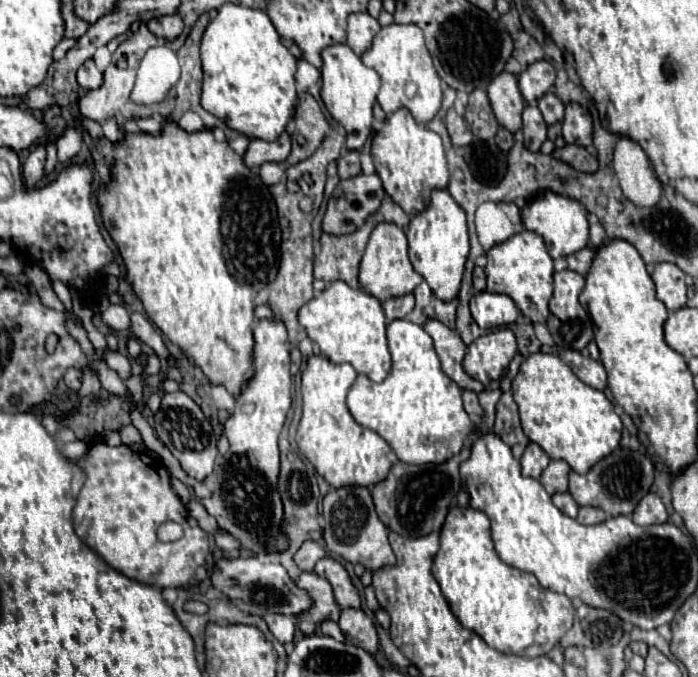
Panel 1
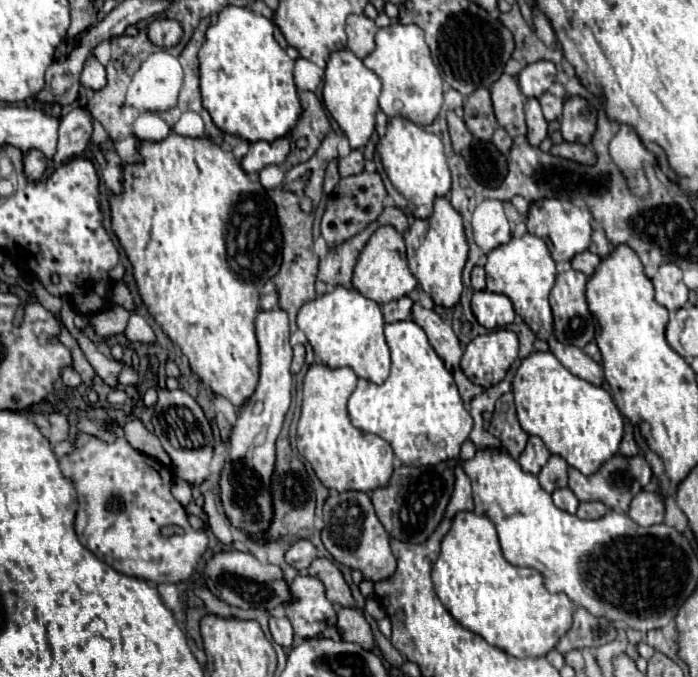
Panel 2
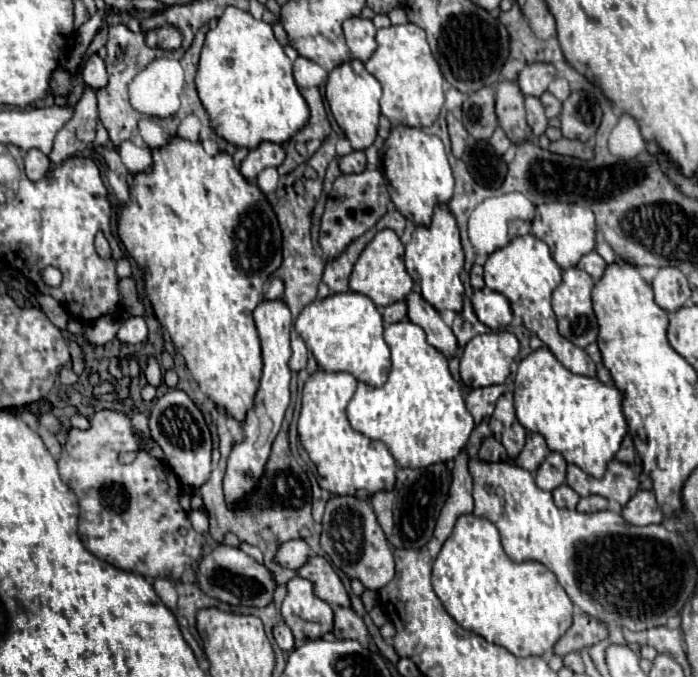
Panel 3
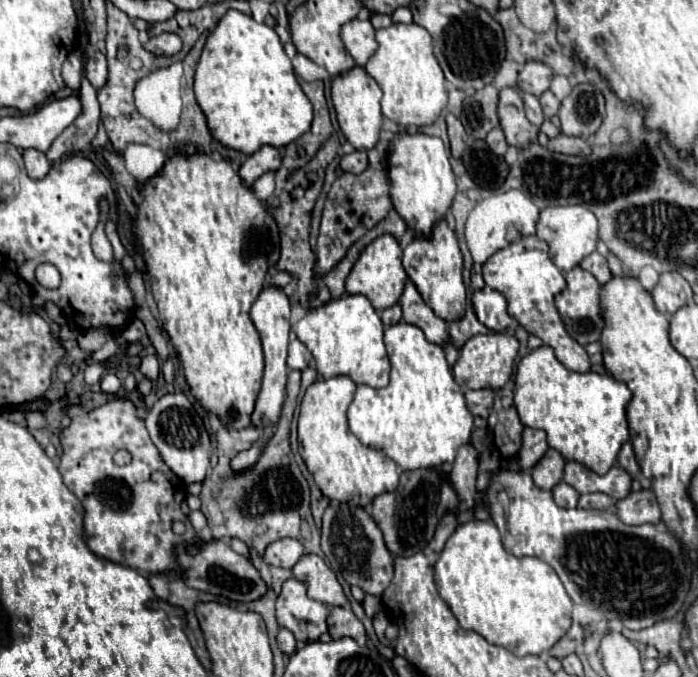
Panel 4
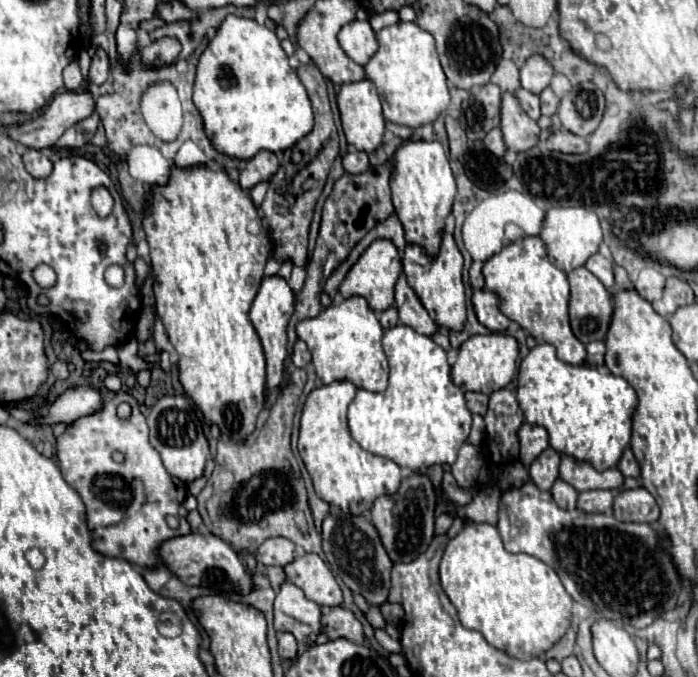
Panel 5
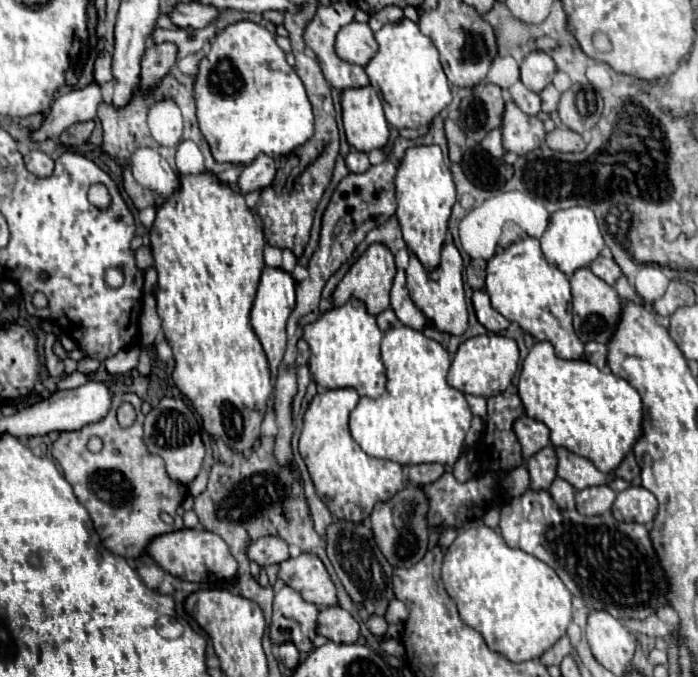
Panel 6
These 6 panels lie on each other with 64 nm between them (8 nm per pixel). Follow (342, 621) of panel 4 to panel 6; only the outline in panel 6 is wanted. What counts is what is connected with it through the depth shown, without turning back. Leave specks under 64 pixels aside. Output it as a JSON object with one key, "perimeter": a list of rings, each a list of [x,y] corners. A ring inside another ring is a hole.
{"perimeter":[[[328,606],[328,608],[320,608],[316,632],[332,642],[354,644],[360,636],[360,626],[350,612],[342,610],[340,606]]]}

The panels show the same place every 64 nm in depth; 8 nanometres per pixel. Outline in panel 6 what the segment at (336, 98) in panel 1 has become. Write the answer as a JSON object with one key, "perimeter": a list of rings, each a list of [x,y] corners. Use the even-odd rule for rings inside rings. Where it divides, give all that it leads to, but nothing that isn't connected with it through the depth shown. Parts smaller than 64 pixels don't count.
{"perimeter":[[[368,84],[364,88],[346,88],[340,96],[342,120],[348,144],[360,152],[384,148],[388,142],[388,122],[384,118],[378,92]]]}

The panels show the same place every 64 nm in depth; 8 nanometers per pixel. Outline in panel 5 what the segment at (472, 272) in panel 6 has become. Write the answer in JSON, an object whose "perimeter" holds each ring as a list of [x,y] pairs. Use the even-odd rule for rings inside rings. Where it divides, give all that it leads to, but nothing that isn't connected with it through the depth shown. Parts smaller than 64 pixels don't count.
{"perimeter":[[[472,262],[470,266],[470,286],[474,290],[484,288],[484,276],[482,276],[482,262]]]}

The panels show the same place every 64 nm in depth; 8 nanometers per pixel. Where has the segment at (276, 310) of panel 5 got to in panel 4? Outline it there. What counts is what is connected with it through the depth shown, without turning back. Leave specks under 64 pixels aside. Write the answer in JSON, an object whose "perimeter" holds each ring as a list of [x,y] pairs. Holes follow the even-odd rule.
{"perimeter":[[[264,288],[258,296],[258,300],[254,302],[252,310],[250,310],[252,322],[262,338],[262,348],[264,348],[264,378],[262,378],[262,388],[256,400],[256,408],[252,412],[252,428],[256,428],[260,432],[260,438],[252,444],[252,448],[238,452],[232,462],[230,468],[234,474],[242,474],[250,468],[256,466],[256,462],[260,460],[266,442],[274,436],[276,432],[276,424],[280,420],[282,414],[282,406],[286,400],[286,380],[288,380],[288,368],[286,368],[286,356],[288,356],[288,334],[290,334],[290,302],[288,296],[284,294],[284,290],[278,288]]]}

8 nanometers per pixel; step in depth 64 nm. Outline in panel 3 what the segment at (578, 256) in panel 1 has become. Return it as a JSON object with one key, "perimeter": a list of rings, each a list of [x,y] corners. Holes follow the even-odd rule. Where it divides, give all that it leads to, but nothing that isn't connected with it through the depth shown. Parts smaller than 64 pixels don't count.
{"perimeter":[[[588,252],[586,256],[582,256],[582,258],[578,260],[576,268],[580,268],[580,270],[588,272],[594,280],[598,280],[598,278],[602,276],[604,268],[606,268],[606,262],[604,262],[596,252]]]}

